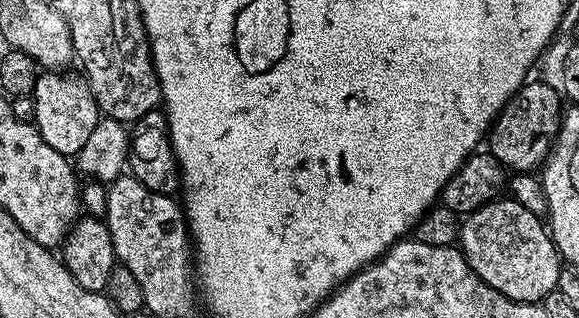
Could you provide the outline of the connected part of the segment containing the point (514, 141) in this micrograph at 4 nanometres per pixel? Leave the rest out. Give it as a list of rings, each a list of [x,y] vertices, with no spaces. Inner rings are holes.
[[[526,80],[516,95],[505,104],[487,134],[488,152],[506,170],[518,173],[529,173],[544,166],[545,158],[557,140],[557,130],[561,127],[563,116],[562,94],[558,90],[557,94],[545,81],[533,80]]]

